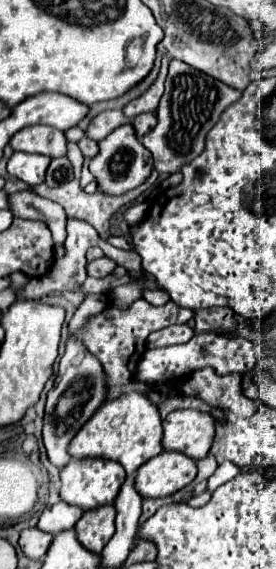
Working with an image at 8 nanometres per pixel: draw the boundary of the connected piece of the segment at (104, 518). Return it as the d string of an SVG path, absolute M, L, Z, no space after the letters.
M98 507L94 511L84 511L84 515L74 527L78 541L90 553L100 553L116 531L114 519L116 519L114 507Z

